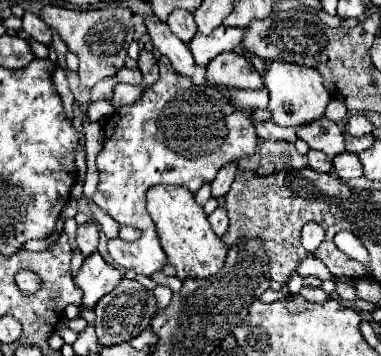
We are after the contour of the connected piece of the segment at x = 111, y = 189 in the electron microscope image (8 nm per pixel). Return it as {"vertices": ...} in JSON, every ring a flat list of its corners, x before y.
{"vertices":[[164,57,158,59,158,67,160,67,158,83,146,89,138,101,116,109,104,121,102,125,104,147,96,157,100,181,92,199,100,209,110,213,120,225,130,225,140,231,140,237,136,241,126,243,124,249,114,249,112,255,116,255,114,261,120,267,132,269,142,275,152,275,166,265,166,255,160,247,156,225,146,211,146,191,154,185,180,185,186,187,190,193,196,193,202,185,212,183,218,169,222,169,224,165,252,157,256,153,258,141,256,129,250,119,252,111,248,111,248,115,240,115,240,111,232,111,232,107,224,103,224,95,220,95,218,91,212,91,210,87,192,87,188,79,180,79,180,75,172,71,172,65]]}

